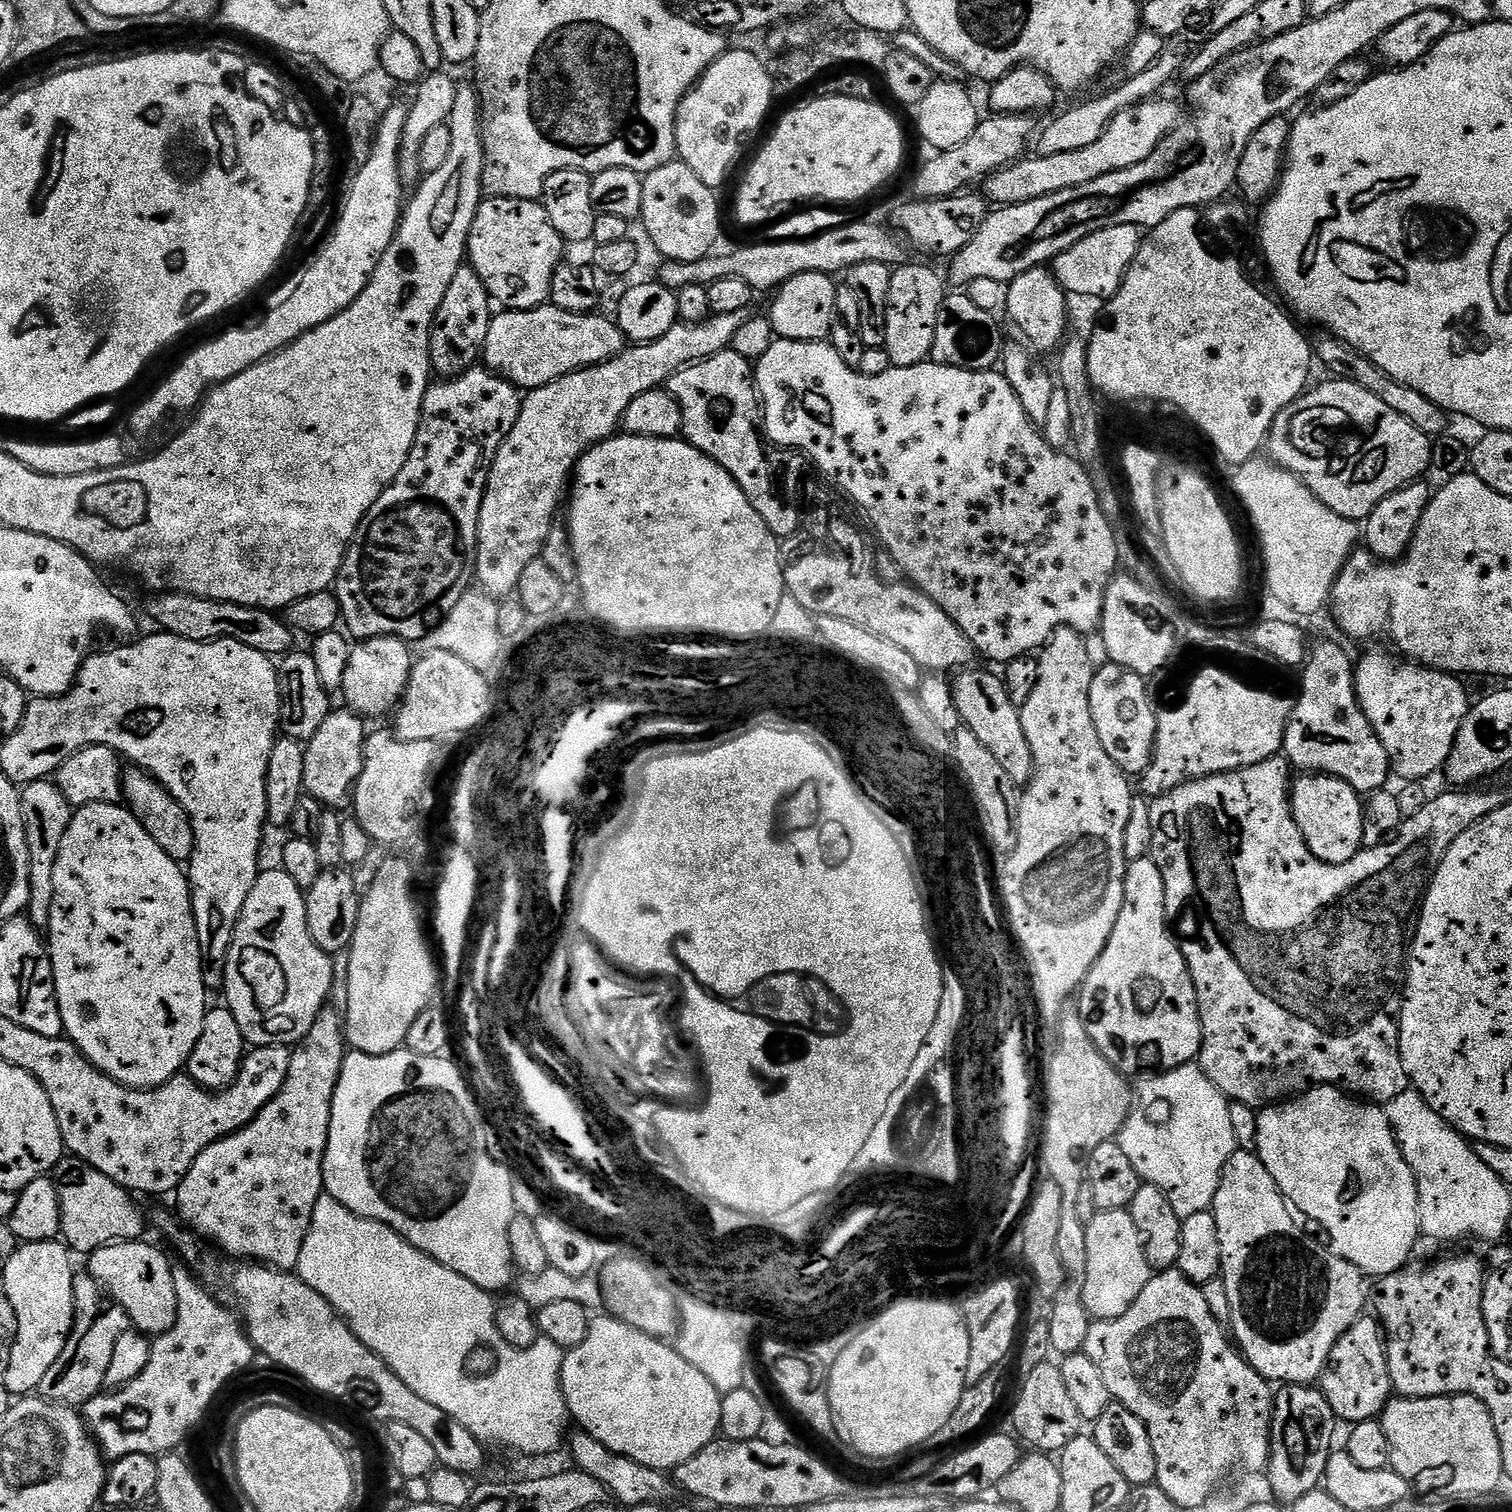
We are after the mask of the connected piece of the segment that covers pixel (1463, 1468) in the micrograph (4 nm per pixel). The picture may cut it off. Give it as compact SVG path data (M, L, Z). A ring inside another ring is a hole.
M1402 1396L1388 1401L1384 1407L1383 1416L1379 1417L1381 1426L1386 1430L1386 1442L1390 1442L1390 1458L1388 1459L1392 1471L1407 1480L1413 1493L1431 1493L1435 1496L1456 1492L1483 1492L1496 1484L1502 1464L1502 1450L1498 1446L1498 1434L1494 1430L1494 1418L1490 1418L1490 1410L1478 1398L1473 1396L1435 1396L1434 1398L1410 1398Z

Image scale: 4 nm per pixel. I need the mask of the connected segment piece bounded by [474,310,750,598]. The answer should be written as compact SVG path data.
M737 310L735 314L709 315L706 320L677 322L670 330L666 330L666 334L662 334L662 338L649 340L646 344L633 343L606 362L589 368L579 368L546 386L531 389L523 397L518 422L514 422L488 471L488 488L484 492L480 511L480 542L474 573L478 584L480 580L479 587L483 591L493 598L508 598L519 589L522 570L526 570L526 566L530 566L530 562L544 551L546 538L557 519L556 507L563 496L565 499L566 489L576 471L576 463L595 444L617 435L630 402L650 390L667 385L668 379L680 368L696 364L719 352L729 351L734 342L734 334L738 334L749 315L749 310Z

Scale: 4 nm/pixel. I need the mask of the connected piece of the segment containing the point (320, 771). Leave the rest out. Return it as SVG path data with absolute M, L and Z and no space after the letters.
M351 710L343 711L329 712L326 722L318 728L318 734L306 741L304 750L304 791L328 810L344 810L347 804L349 807L353 803L356 783L364 765L365 721Z

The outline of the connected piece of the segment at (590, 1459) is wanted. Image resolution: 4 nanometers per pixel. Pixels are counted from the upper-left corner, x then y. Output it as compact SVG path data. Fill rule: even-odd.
M576 1430L576 1433L574 1432L570 1436L570 1444L572 1440L571 1463L575 1467L581 1468L586 1474L598 1478L598 1482L602 1482L602 1486L615 1503L625 1504L626 1506L646 1506L647 1504L664 1506L677 1499L676 1481L667 1471L642 1466L630 1458L614 1454L606 1446L602 1446L602 1442L598 1442L586 1431Z

